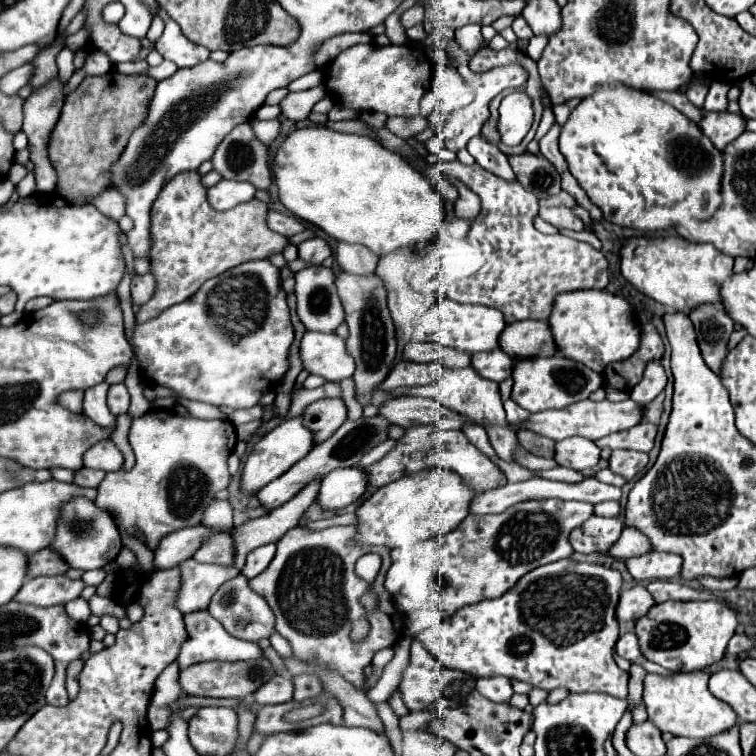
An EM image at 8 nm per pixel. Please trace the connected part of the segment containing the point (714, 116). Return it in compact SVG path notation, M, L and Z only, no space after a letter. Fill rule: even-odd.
M705 112L697 126L701 128L701 132L705 132L705 136L709 136L709 140L713 140L713 146L717 146L717 150L723 150L745 130L743 116L729 112Z

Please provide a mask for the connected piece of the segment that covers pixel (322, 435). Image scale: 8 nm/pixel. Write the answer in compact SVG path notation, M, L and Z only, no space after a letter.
M341 398L317 400L305 408L303 418L305 426L315 434L315 442L319 444L347 420L347 406Z

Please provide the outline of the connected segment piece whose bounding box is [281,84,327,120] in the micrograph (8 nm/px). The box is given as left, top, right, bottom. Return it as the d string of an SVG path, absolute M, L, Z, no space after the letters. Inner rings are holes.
M319 84L315 88L303 90L303 92L289 92L287 98L281 102L281 110L291 120L305 120L317 100L327 96L325 84Z

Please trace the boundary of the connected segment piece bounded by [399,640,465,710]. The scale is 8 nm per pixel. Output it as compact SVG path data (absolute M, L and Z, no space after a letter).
M419 640L411 644L411 660L403 672L399 690L409 710L425 710L441 694L441 688L449 682L465 678L463 672L449 670Z

